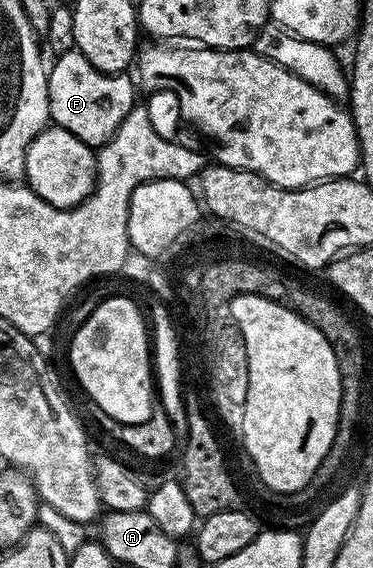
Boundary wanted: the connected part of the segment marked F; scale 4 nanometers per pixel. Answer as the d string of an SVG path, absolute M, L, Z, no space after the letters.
M76 49L58 55L54 61L50 63L47 72L50 121L73 132L73 136L77 136L77 140L86 146L98 148L105 145L117 132L117 128L121 128L121 120L125 120L125 116L129 116L137 104L137 86L132 75L127 72L101 72L93 68L93 64L89 64L89 60L85 60L85 56Z

